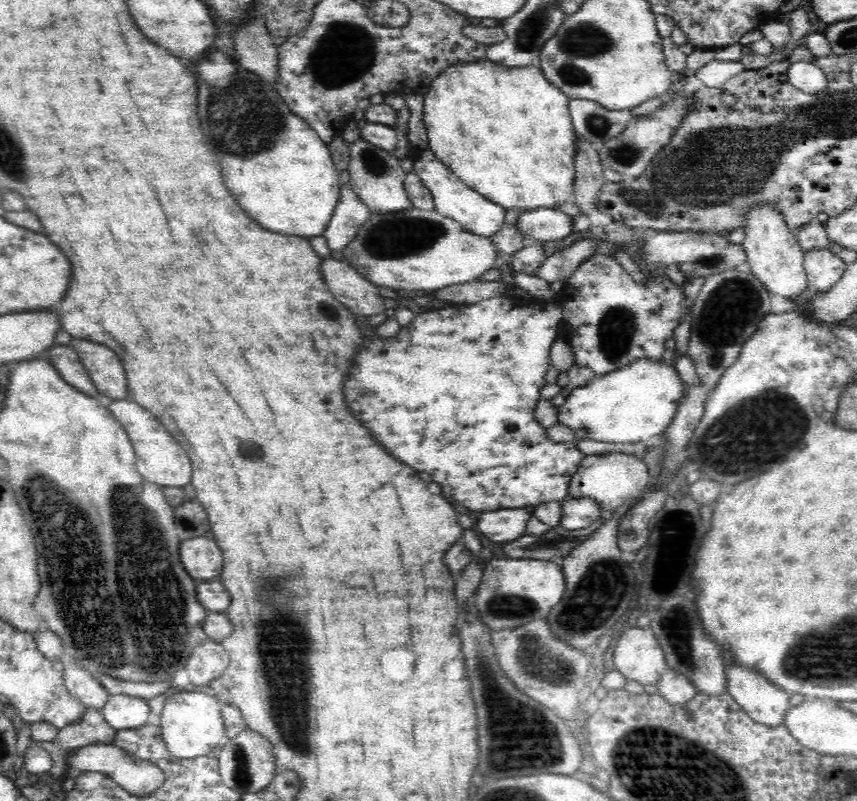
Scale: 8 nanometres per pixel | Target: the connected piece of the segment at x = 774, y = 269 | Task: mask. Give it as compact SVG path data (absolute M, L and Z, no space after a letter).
M756 203L749 207L743 226L746 236L741 243L746 261L753 274L758 277L772 295L793 299L810 286L803 267L804 251L797 241L797 232L789 228L785 216L774 205Z

